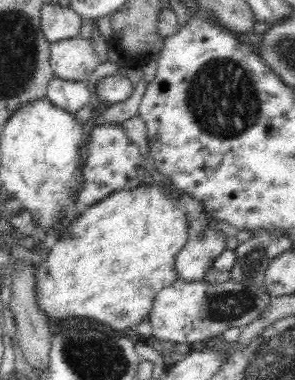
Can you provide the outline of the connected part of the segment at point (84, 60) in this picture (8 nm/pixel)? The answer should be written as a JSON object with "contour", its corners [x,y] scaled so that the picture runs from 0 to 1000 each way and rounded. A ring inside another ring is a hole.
{"contour":[[[268,95],[169,113],[166,147],[183,203],[214,213],[295,218],[339,171],[308,105]]]}

